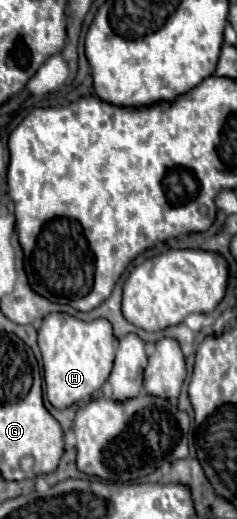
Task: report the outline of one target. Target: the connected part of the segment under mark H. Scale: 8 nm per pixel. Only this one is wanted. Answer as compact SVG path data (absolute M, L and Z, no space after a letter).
M50 313L38 331L38 347L44 361L46 397L52 407L66 409L78 401L90 401L106 383L114 361L112 327L106 319L80 321L64 313Z

